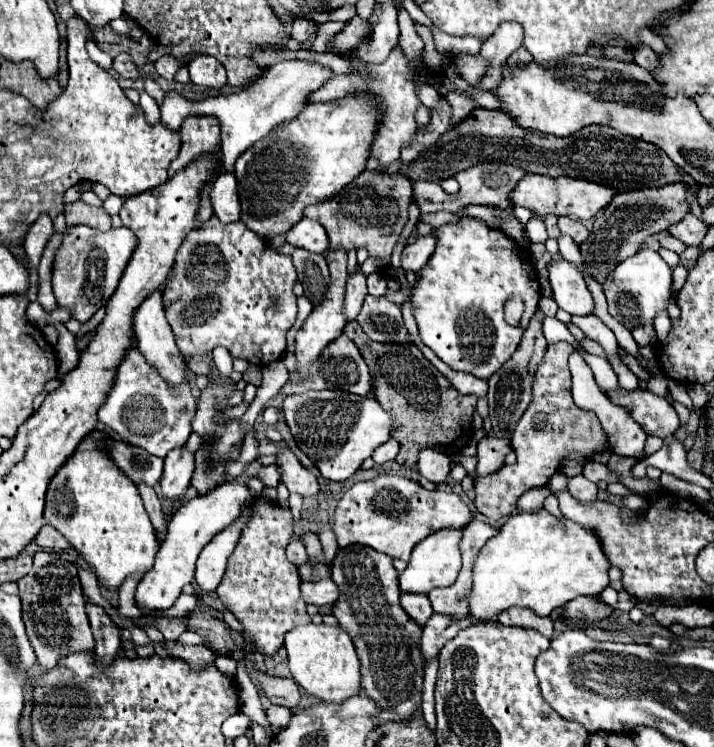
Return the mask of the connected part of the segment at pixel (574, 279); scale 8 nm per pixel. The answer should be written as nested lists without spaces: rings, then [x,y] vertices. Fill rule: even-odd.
[[[566,260],[550,264],[550,284],[556,304],[568,314],[588,316],[594,312],[594,300],[582,274]]]

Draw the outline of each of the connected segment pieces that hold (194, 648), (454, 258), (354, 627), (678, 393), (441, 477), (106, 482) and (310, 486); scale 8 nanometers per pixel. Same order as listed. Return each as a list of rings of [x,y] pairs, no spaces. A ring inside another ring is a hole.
[[[164,640],[164,648],[170,656],[186,660],[194,670],[202,670],[202,666],[213,664],[216,659],[216,655],[204,645],[184,645]]]
[[[460,218],[456,224],[442,224],[434,230],[436,250],[434,258],[418,272],[418,280],[412,286],[412,314],[418,324],[418,334],[422,342],[452,370],[470,372],[478,378],[488,380],[508,358],[514,354],[522,340],[522,332],[528,328],[530,318],[534,316],[540,300],[540,282],[538,272],[530,260],[526,248],[508,238],[502,230],[488,228],[480,218]],[[510,294],[522,296],[526,310],[518,326],[510,326],[504,320],[504,302]]]
[[[362,544],[340,548],[330,570],[330,578],[338,582],[340,596],[332,604],[332,614],[338,618],[360,658],[362,694],[376,702],[374,726],[386,722],[408,722],[412,712],[422,706],[424,656],[420,650],[422,626],[418,626],[398,602],[398,572],[388,554],[376,552]]]
[[[668,378],[668,390],[670,390],[670,394],[672,394],[672,398],[674,398],[676,402],[684,404],[684,406],[686,406],[686,408],[690,408],[690,410],[696,410],[694,402],[690,400],[690,396],[688,396],[688,392],[684,390],[684,386],[682,386],[682,384],[678,384],[678,382],[674,382],[674,380],[670,380],[670,378]]]
[[[426,448],[420,452],[418,458],[418,472],[434,482],[434,484],[442,484],[450,472],[450,458],[434,448]]]
[[[94,430],[48,484],[44,518],[74,546],[108,590],[118,590],[132,572],[148,572],[158,552],[156,530],[144,510],[136,484],[112,462],[104,448],[106,432]]]
[[[280,450],[276,454],[276,466],[282,474],[282,482],[290,492],[298,492],[302,498],[318,494],[318,480],[310,474],[290,450]]]

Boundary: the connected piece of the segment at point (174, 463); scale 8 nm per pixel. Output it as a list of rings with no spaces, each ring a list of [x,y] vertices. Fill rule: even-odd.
[[[186,446],[174,448],[164,458],[164,474],[162,474],[162,494],[170,502],[180,502],[190,486],[190,478],[194,472],[194,454],[188,452]]]

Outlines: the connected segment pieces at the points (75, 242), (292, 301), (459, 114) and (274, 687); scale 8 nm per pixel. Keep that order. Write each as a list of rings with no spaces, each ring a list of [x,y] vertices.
[[[72,226],[64,232],[62,246],[56,250],[52,266],[52,290],[60,308],[70,310],[76,320],[90,320],[100,308],[106,306],[114,294],[122,270],[136,248],[136,236],[128,228],[98,232],[90,226]]]
[[[216,216],[210,222],[194,228],[182,242],[172,276],[168,278],[162,302],[166,320],[174,332],[176,344],[188,358],[188,366],[194,374],[210,374],[210,354],[216,346],[224,346],[232,358],[250,360],[250,364],[266,366],[286,352],[286,332],[296,320],[296,296],[292,292],[296,284],[296,268],[292,256],[280,254],[272,244],[264,242],[244,222],[222,224]]]
[[[450,92],[450,94],[446,94],[446,98],[448,98],[448,102],[452,104],[452,110],[454,110],[450,128],[456,126],[458,122],[462,122],[462,118],[466,118],[466,116],[476,108],[474,100],[472,100],[470,96],[466,96],[466,94],[460,94],[460,92],[454,94],[454,92]]]
[[[262,674],[260,684],[262,684],[262,692],[270,698],[272,704],[280,704],[290,710],[300,708],[300,688],[294,680],[270,678],[270,676]]]

